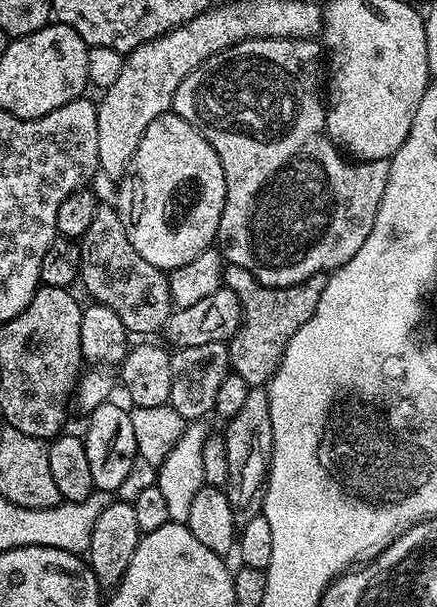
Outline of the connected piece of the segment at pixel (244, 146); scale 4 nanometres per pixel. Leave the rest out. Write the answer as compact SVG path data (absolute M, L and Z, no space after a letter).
M249 38L246 42L229 46L191 71L183 80L183 84L179 84L173 97L172 113L187 120L187 124L196 128L205 137L207 144L215 148L219 156L219 164L223 164L225 203L223 216L219 216L216 249L220 250L222 258L228 265L247 268L247 272L251 272L251 276L255 276L255 280L262 286L294 286L306 282L316 274L335 271L343 264L347 264L347 260L351 260L351 256L355 256L355 252L363 248L363 240L371 236L371 228L381 207L383 192L387 188L389 162L346 160L325 131L326 109L326 103L323 101L323 46L320 41L312 38Z

